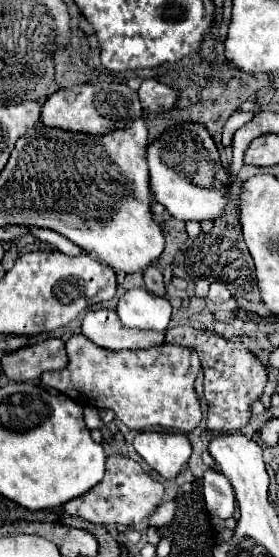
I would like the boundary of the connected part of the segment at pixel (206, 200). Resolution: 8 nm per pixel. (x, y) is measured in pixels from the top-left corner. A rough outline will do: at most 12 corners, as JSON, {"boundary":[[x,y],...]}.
{"boundary":[[201,123],[147,147],[153,197],[179,221],[219,219],[227,171]]}

